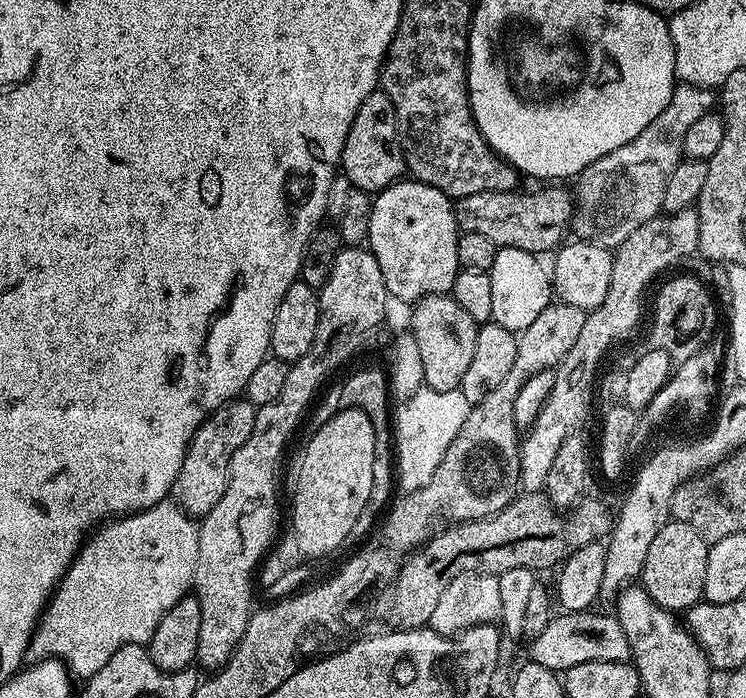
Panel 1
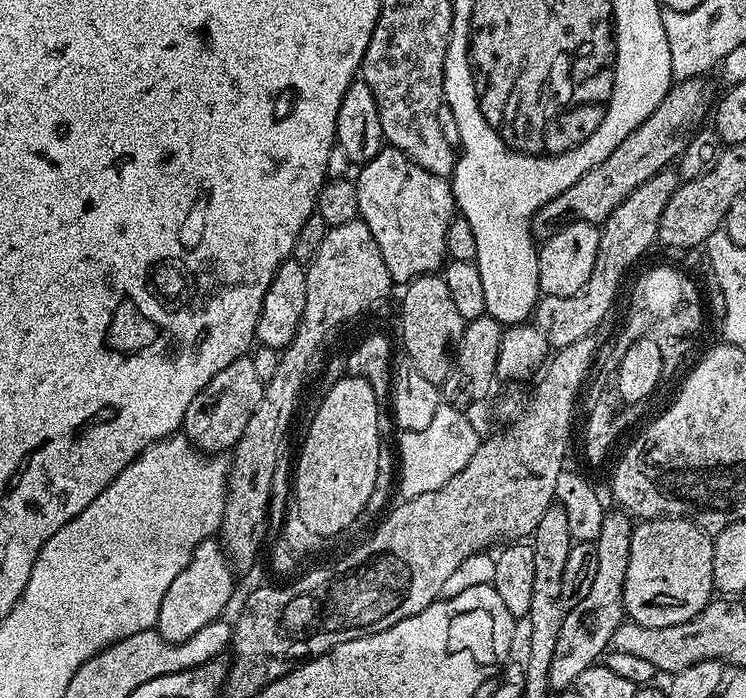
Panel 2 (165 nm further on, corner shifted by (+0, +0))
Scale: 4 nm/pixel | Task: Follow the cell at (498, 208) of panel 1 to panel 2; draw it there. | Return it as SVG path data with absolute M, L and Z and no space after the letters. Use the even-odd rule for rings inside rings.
M695 76L689 80L675 81L672 88L666 94L666 98L662 98L662 102L658 102L658 110L654 110L654 114L650 114L650 118L646 118L646 122L642 122L642 126L638 126L638 130L634 130L626 138L622 138L622 143L614 146L614 154L610 154L610 158L602 158L602 162L598 162L598 166L586 170L586 174L582 174L582 178L578 178L578 182L574 182L574 186L570 186L562 194L558 194L558 198L546 202L537 210L532 219L533 237L537 241L543 242L550 239L559 228L563 228L566 224L573 224L576 220L590 222L597 226L603 225L604 219L629 194L634 190L638 190L638 186L642 186L642 182L654 178L654 174L665 171L671 165L668 164L671 160L673 163L673 161L680 157L682 150L688 145L689 136L705 123L704 115L707 112L709 115L713 104L712 84L708 81L708 78Z

